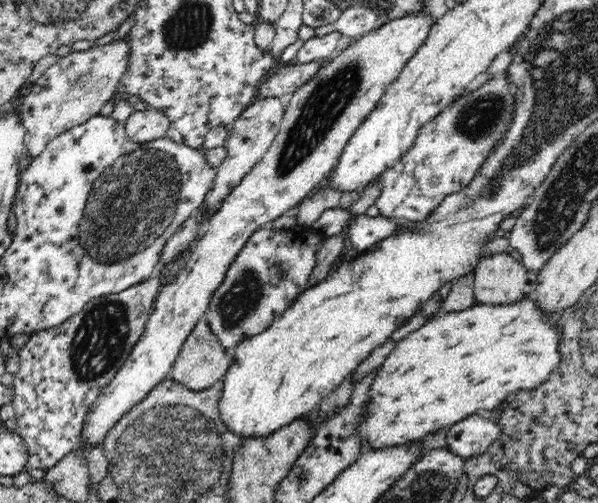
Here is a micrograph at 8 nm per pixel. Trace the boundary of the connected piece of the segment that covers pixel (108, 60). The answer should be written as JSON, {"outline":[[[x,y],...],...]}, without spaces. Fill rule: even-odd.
{"outline":[[[122,38],[104,46],[92,46],[85,51],[71,51],[68,56],[59,58],[54,66],[46,69],[46,72],[33,83],[32,91],[17,104],[22,124],[26,129],[25,145],[29,158],[36,158],[44,150],[46,144],[61,132],[70,130],[70,127],[78,126],[94,115],[98,115],[102,106],[112,101],[112,98],[118,93],[117,86],[126,72],[128,63],[129,46],[125,38]]]}

